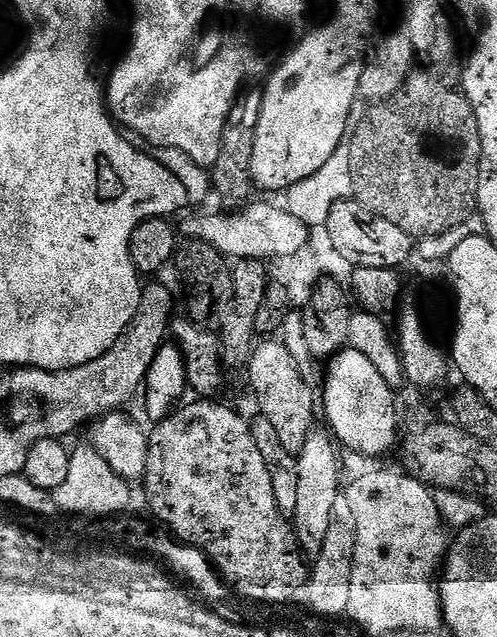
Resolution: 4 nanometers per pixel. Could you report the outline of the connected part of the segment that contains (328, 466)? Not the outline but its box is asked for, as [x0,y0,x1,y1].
[291,429,341,557]

